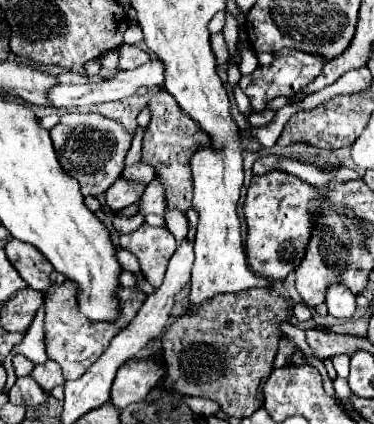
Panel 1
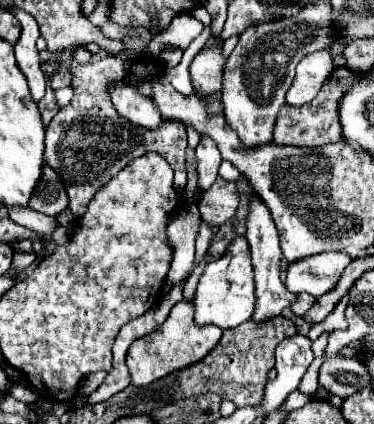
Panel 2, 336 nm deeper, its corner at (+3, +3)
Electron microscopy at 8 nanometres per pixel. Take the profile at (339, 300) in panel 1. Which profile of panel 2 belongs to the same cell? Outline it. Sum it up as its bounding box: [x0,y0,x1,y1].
[286,251,352,297]

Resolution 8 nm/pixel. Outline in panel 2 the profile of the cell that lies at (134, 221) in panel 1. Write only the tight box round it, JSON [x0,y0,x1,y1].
[44,55,186,219]

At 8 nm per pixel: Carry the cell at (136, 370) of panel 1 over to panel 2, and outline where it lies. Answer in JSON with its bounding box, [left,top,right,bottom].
[126,301,222,387]

